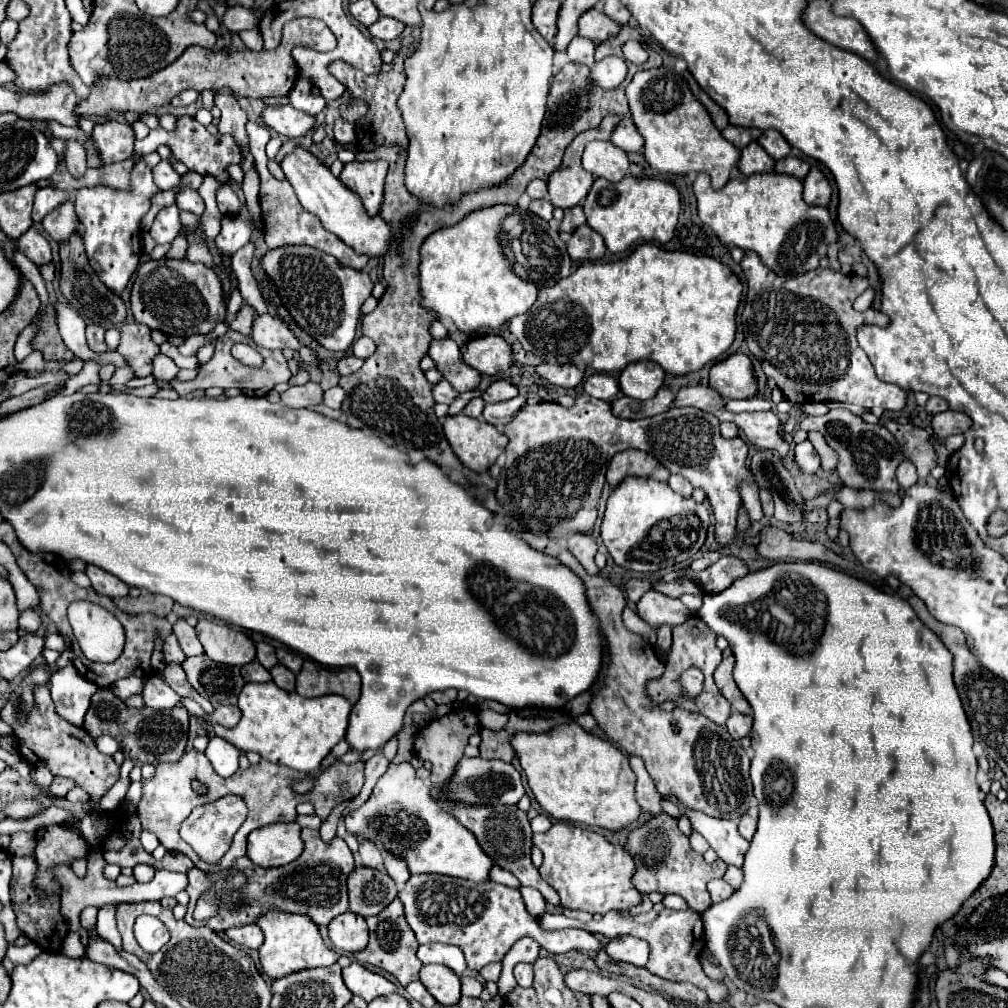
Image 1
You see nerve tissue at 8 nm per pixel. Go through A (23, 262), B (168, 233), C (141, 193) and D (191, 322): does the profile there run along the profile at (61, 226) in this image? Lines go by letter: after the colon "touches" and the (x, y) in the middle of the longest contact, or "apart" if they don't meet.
A: apart
B: apart
C: touches (78, 217)
D: apart

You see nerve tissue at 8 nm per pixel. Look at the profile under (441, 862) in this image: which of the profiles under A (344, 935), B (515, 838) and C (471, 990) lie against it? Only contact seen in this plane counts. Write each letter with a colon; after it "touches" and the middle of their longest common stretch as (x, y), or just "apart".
A: apart
B: touches (471, 832)
C: apart

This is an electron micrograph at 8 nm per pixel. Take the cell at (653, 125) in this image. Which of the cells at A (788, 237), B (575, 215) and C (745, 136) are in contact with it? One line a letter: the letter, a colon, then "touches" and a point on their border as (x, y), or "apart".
A: touches (710, 180)
B: apart
C: touches (729, 141)

